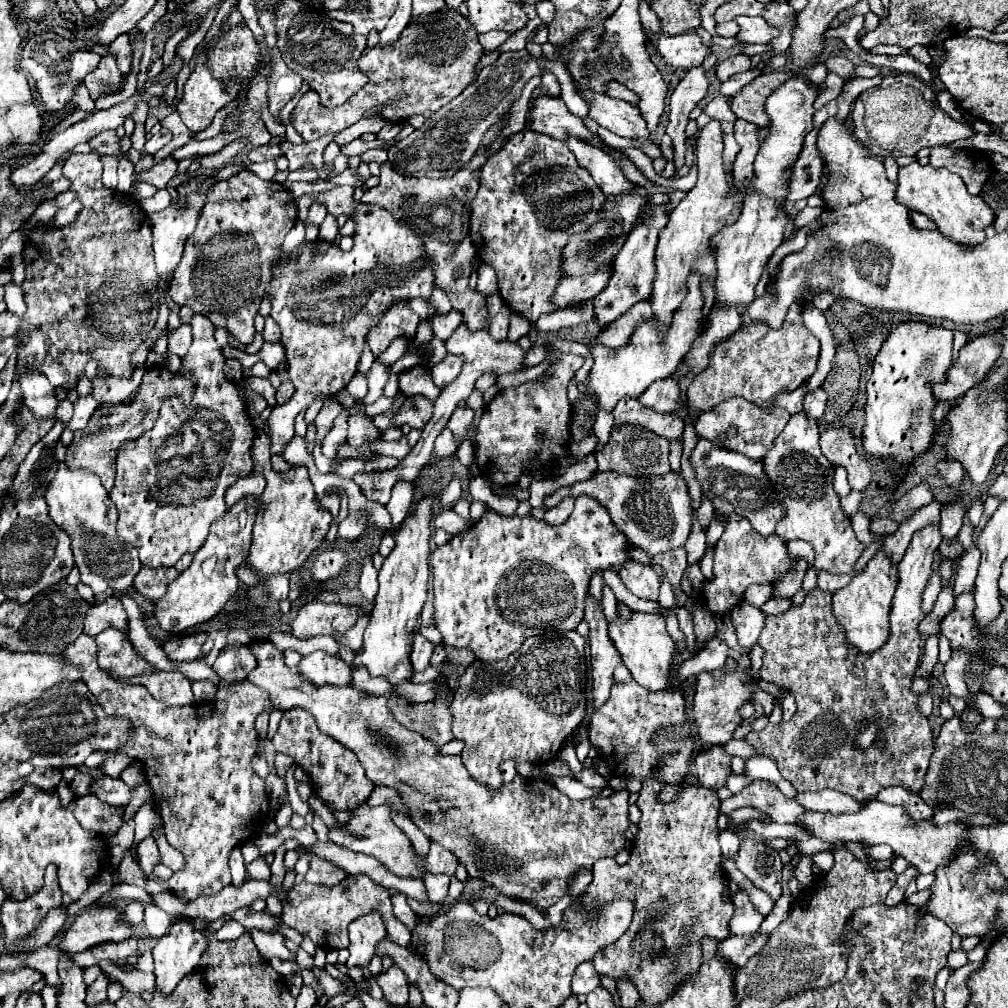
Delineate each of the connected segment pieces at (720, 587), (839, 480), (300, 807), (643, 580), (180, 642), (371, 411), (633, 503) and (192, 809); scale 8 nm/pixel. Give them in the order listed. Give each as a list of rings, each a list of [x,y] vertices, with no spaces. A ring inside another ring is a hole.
[[[728,514],[726,516],[726,526],[724,534],[716,544],[716,554],[714,554],[714,580],[704,582],[704,604],[708,604],[708,610],[714,614],[728,612],[736,604],[742,602],[744,592],[752,584],[776,584],[782,580],[784,574],[788,574],[794,566],[796,556],[788,552],[788,542],[770,536],[764,538],[760,536],[752,524],[738,516],[738,514]]]
[[[836,468],[836,474],[834,474],[834,492],[844,498],[850,494],[850,484],[846,480],[846,470],[844,468]]]
[[[294,763],[288,770],[285,782],[287,785],[287,793],[288,793],[288,799],[291,803],[291,807],[294,813],[296,814],[308,814],[311,811],[311,808],[307,802],[302,801],[300,796],[297,792],[297,784],[295,779],[293,778],[293,774],[295,769],[297,768],[297,764]]]
[[[628,562],[628,566],[620,570],[620,578],[634,596],[646,598],[646,600],[658,600],[660,574],[654,568],[638,562]]]
[[[206,632],[184,634],[180,638],[170,638],[164,644],[164,652],[172,662],[192,662],[202,654],[200,648],[202,648],[206,638],[208,638]]]
[[[382,395],[374,403],[366,405],[365,414],[368,417],[373,417],[382,414],[392,407],[393,402],[394,402],[394,398],[388,398]]]
[[[672,470],[664,476],[654,476],[648,480],[616,472],[596,472],[584,482],[562,486],[560,490],[546,496],[544,508],[550,510],[558,506],[566,496],[594,498],[600,506],[608,510],[614,526],[628,538],[628,542],[648,554],[660,554],[682,546],[692,530],[692,498],[688,494],[688,484],[682,472]]]
[[[82,634],[74,644],[70,644],[64,650],[64,654],[68,654],[72,662],[82,666],[84,682],[90,688],[90,692],[96,696],[104,712],[116,718],[130,720],[134,736],[124,746],[118,746],[114,752],[126,754],[128,758],[140,760],[144,764],[147,782],[160,806],[160,816],[164,820],[164,832],[168,844],[184,854],[184,868],[174,872],[172,878],[168,880],[170,892],[180,896],[182,900],[194,900],[198,896],[220,892],[224,886],[232,882],[228,868],[230,852],[238,844],[246,842],[248,836],[254,836],[260,830],[270,810],[270,800],[264,780],[258,778],[252,768],[252,758],[256,754],[256,740],[258,740],[254,720],[258,714],[272,710],[268,692],[260,690],[248,680],[236,684],[228,684],[222,680],[218,688],[226,688],[226,690],[222,690],[224,694],[218,692],[220,706],[216,706],[216,702],[190,704],[190,706],[164,706],[162,702],[156,702],[144,686],[128,686],[108,678],[108,674],[96,664],[96,642],[92,636]]]

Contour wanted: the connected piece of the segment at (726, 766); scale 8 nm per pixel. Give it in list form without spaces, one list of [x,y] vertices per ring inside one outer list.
[[[712,746],[710,750],[700,752],[694,762],[702,786],[714,790],[726,786],[726,778],[732,774],[732,756],[726,754],[722,746]]]

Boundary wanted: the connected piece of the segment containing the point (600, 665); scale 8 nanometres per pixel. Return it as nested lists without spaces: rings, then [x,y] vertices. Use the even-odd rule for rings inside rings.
[[[588,596],[586,616],[584,620],[590,626],[588,646],[590,646],[590,662],[592,662],[592,700],[594,710],[598,710],[610,696],[612,672],[620,664],[620,654],[612,646],[608,638],[608,624],[604,620],[602,608]]]

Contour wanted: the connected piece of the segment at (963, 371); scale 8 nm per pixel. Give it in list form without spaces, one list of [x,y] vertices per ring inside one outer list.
[[[1000,332],[970,340],[960,350],[958,362],[950,366],[948,382],[934,386],[936,398],[946,402],[958,402],[966,390],[980,384],[986,378],[988,370],[994,366],[994,362],[1000,358],[1002,342],[1004,336]]]

